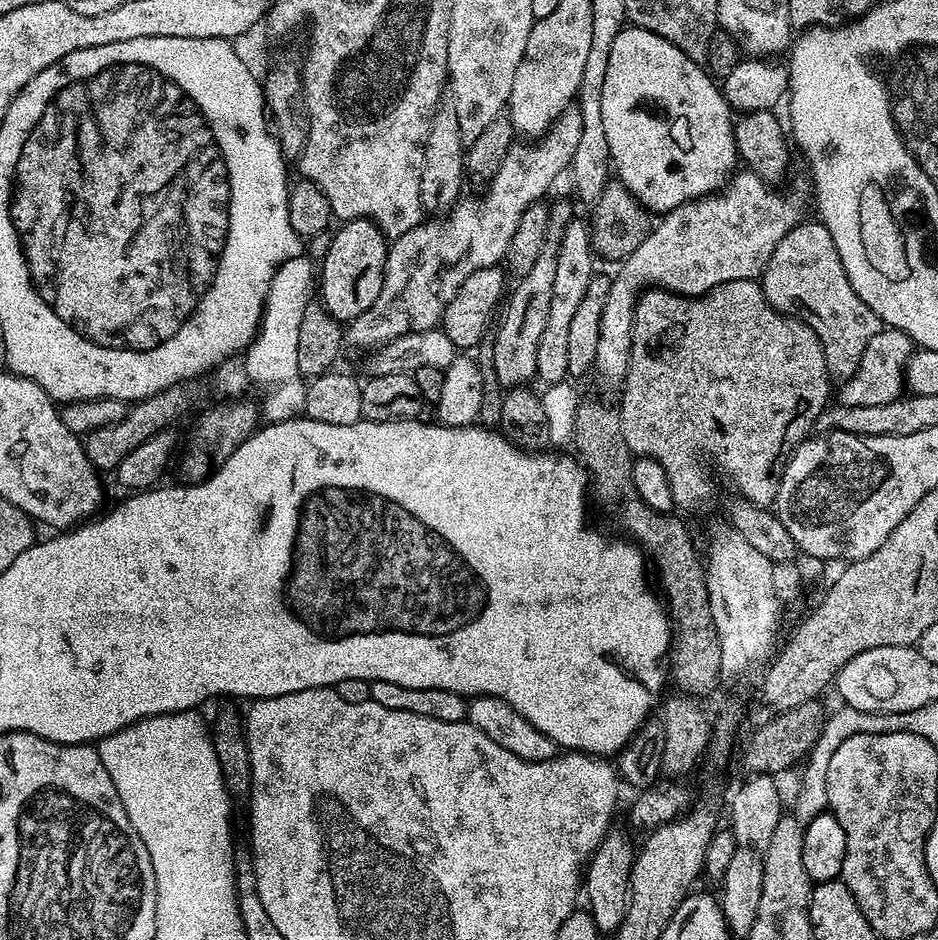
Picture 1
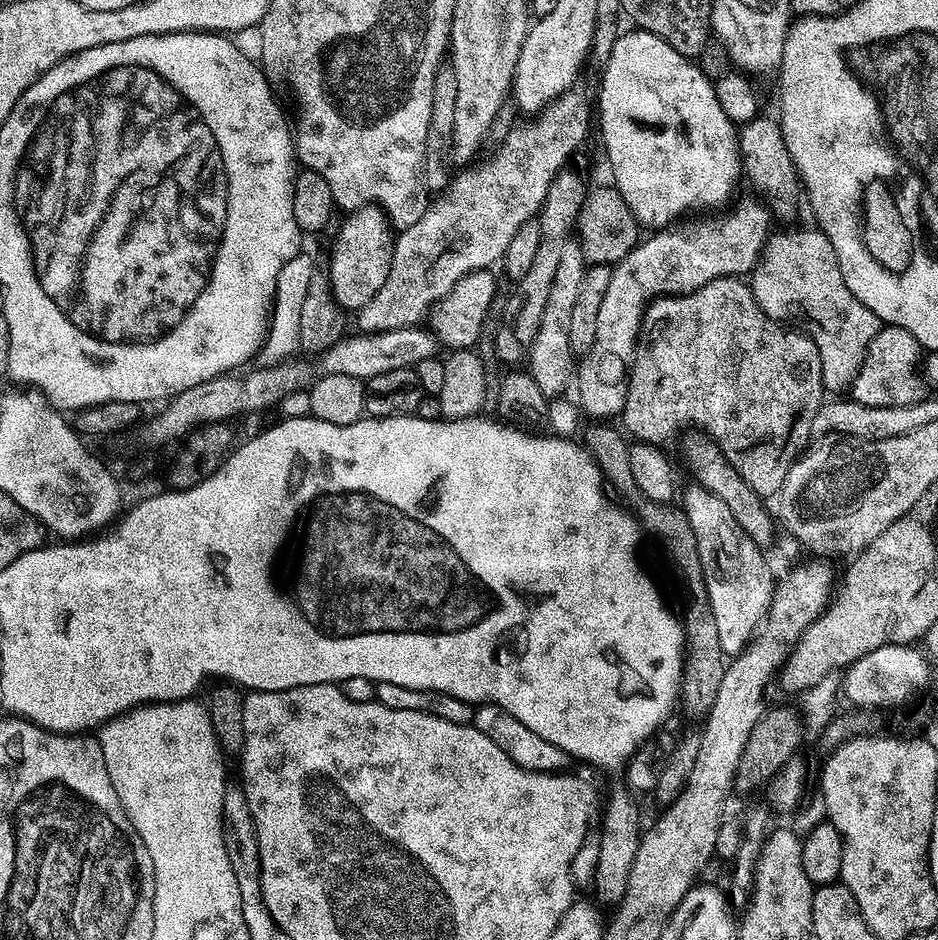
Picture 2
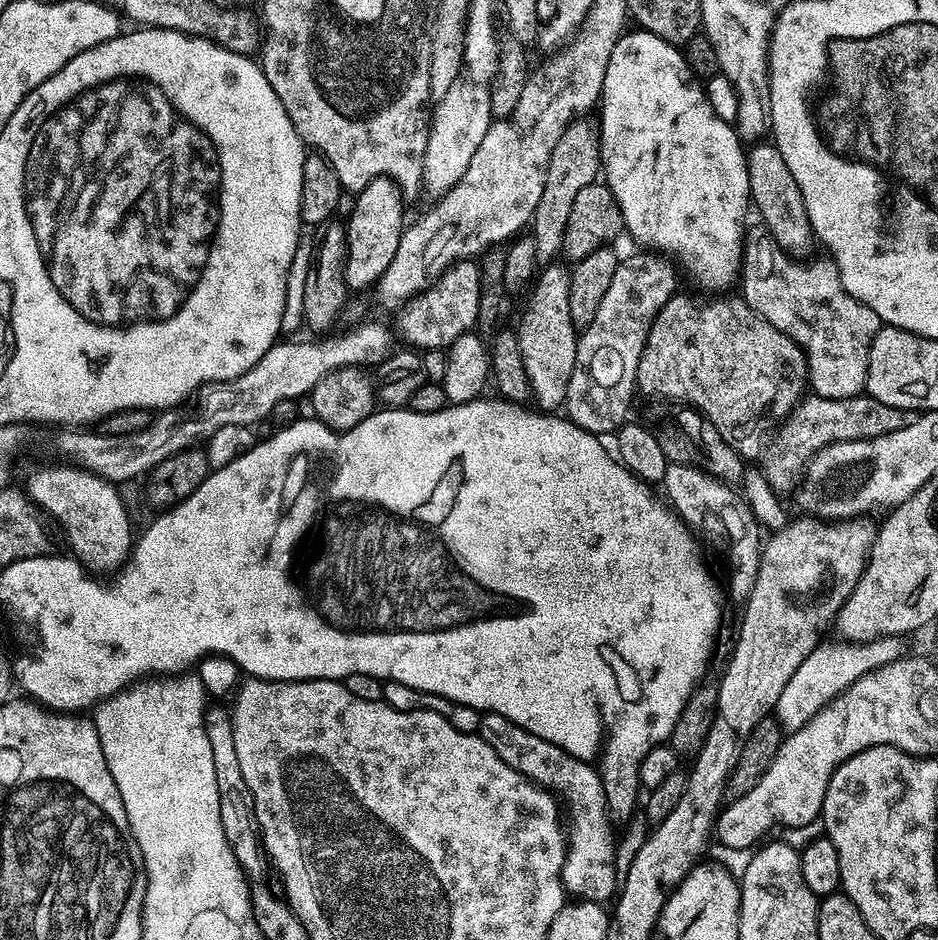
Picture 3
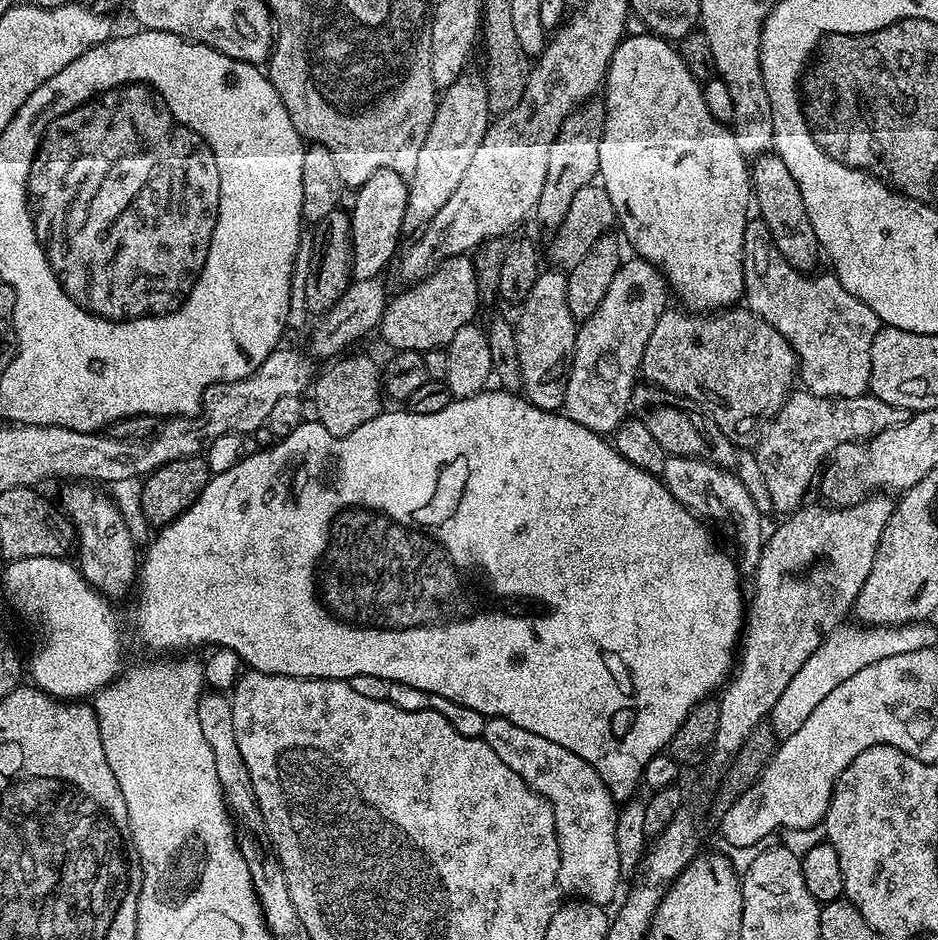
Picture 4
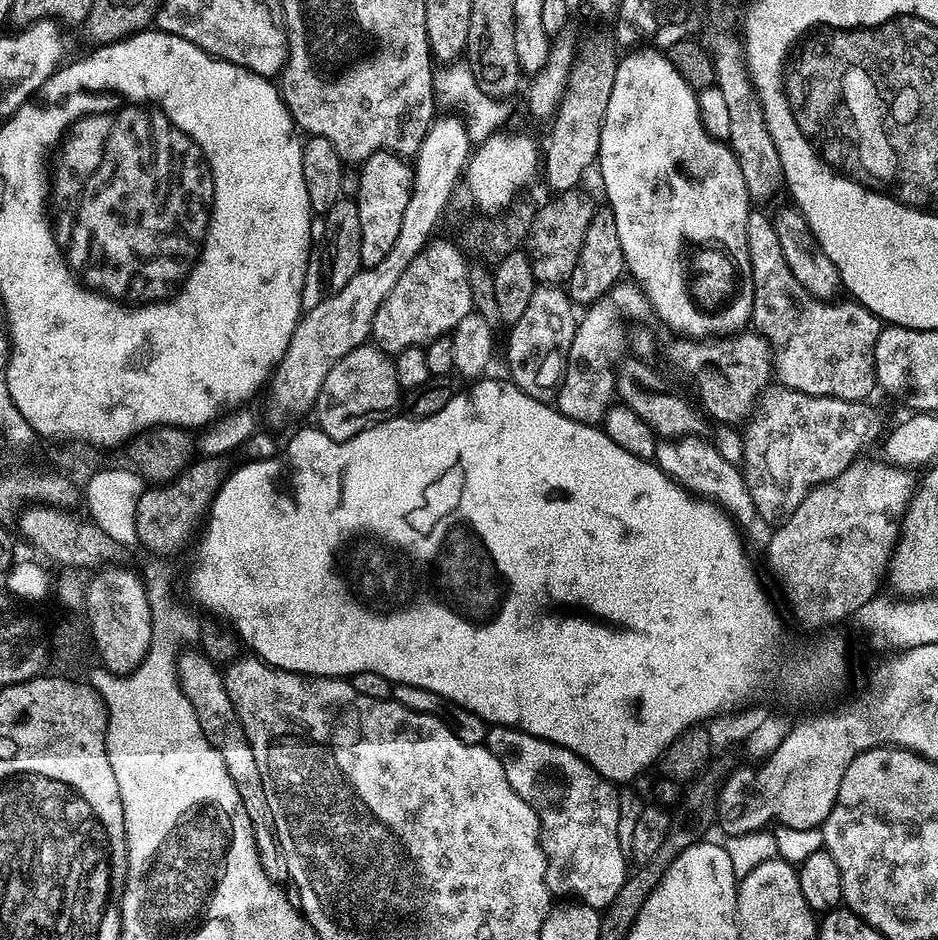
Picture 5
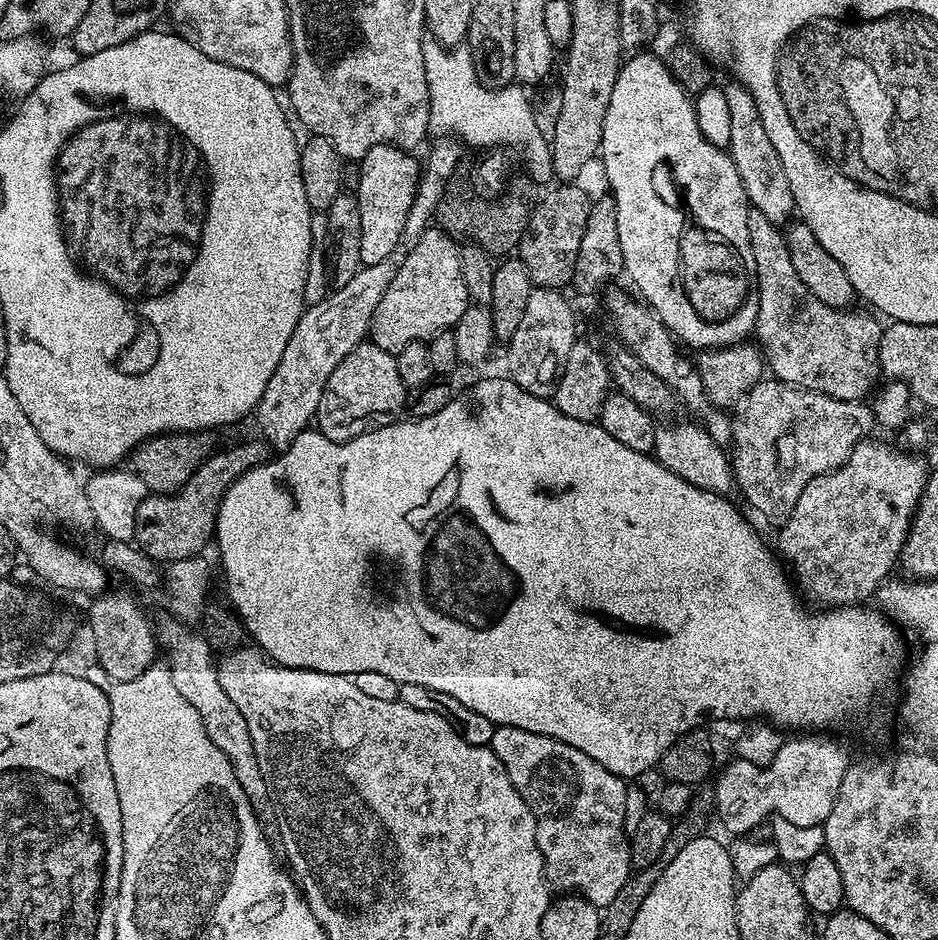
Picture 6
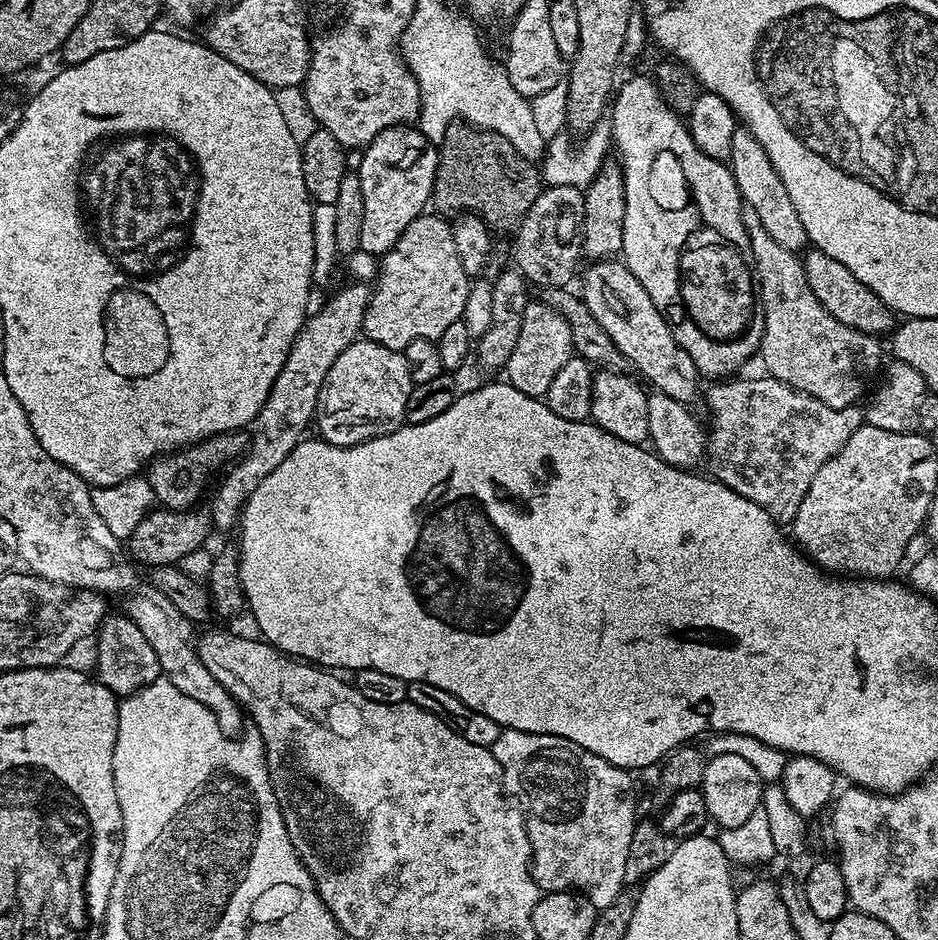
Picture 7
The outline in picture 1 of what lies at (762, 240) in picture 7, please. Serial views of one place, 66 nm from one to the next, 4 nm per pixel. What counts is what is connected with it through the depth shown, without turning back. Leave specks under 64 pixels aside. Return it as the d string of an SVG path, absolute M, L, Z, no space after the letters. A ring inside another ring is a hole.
M819 222L813 224L797 223L795 228L784 235L782 242L774 246L774 254L770 254L770 262L765 266L758 280L768 305L775 312L783 312L785 316L795 316L822 341L822 350L826 354L828 375L833 381L843 382L850 379L858 370L858 362L862 362L862 350L870 343L870 338L881 330L880 319L858 294L854 294L854 286L850 286L850 278L846 278L846 266L842 266L842 258L838 258L838 246L834 246L834 238L830 238L830 230Z

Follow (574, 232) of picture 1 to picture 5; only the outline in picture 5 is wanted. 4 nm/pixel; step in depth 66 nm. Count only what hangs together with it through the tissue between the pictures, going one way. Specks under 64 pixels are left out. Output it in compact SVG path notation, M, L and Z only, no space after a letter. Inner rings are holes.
M538 286L533 292L530 304L523 311L522 318L507 329L507 375L512 383L517 384L535 400L555 401L557 389L568 365L570 342L574 342L577 323L577 309L563 287Z

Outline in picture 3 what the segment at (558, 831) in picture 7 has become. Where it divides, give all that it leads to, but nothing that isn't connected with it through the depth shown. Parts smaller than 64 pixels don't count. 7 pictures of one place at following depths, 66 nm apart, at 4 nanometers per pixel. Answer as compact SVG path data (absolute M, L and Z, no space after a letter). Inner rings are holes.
M485 712L481 715L478 735L487 742L514 770L518 770L527 780L532 780L542 788L553 793L564 794L566 804L566 851L562 866L562 882L564 891L577 901L611 901L618 892L618 872L616 876L616 850L612 846L612 830L606 798L602 790L600 775L592 765L574 758L564 748L554 746L554 742L546 742L546 738L538 738L538 734L530 734L530 730L522 730L510 718L502 718L502 714Z

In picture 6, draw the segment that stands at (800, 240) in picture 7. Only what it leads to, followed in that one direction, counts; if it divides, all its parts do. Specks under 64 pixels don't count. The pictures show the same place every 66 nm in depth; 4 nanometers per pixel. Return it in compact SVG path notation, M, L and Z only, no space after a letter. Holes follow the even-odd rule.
M731 83L723 85L726 103L730 110L730 142L726 151L734 162L734 170L738 170L738 178L742 178L742 186L746 190L749 205L762 210L762 214L766 214L766 218L770 218L770 222L777 226L787 225L790 220L788 215L793 215L796 203L792 197L790 182L786 178L786 170L782 170L782 158L778 158L778 150L774 150L774 142L770 142L770 137L766 135L766 126L762 126L762 118L758 114L758 108L752 95L739 83Z

